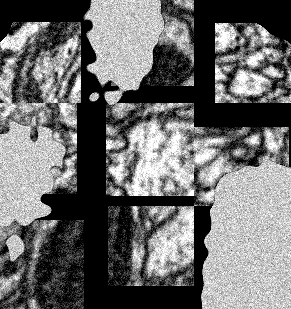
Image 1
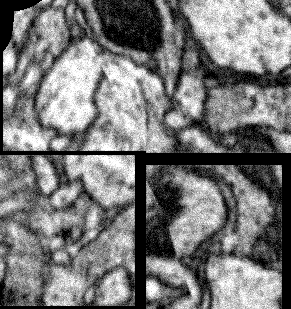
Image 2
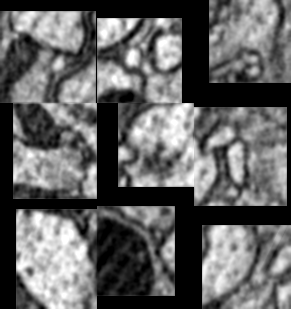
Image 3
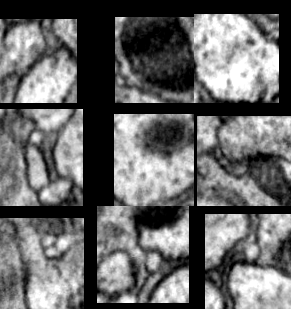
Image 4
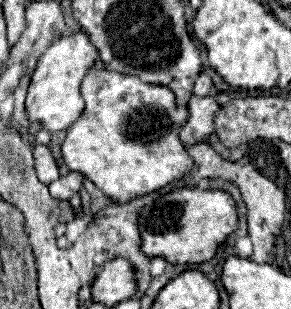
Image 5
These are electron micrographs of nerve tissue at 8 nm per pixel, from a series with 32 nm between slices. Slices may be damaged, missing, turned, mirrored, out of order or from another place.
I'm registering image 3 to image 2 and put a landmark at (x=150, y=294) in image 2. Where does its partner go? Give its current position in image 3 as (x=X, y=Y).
(x=132, y=54)

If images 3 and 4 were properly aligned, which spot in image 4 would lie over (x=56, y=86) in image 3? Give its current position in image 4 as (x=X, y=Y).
(x=251, y=229)

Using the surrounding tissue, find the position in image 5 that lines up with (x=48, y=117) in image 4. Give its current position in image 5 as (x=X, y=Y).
(x=56, y=116)

